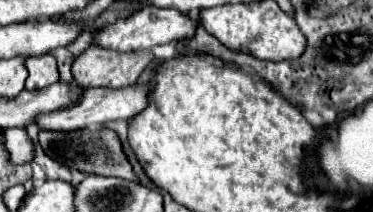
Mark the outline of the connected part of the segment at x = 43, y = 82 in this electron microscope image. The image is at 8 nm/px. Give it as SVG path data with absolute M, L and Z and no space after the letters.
M52 54L46 56L34 56L26 58L26 90L38 90L54 84L58 80L58 68L56 68L56 58Z

